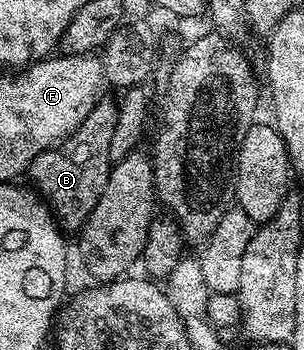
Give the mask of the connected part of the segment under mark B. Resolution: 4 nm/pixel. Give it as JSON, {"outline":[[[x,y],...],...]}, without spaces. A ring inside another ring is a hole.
{"outline":[[[114,101],[96,102],[77,129],[50,150],[38,154],[29,164],[26,177],[31,178],[30,185],[47,203],[55,221],[64,231],[82,230],[93,208],[97,208],[101,192],[105,192],[105,180],[109,180],[109,172],[113,165],[109,144],[113,144],[113,128],[117,124],[118,115],[119,111]]]}

